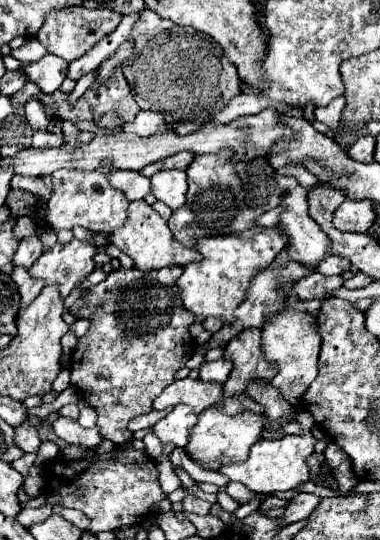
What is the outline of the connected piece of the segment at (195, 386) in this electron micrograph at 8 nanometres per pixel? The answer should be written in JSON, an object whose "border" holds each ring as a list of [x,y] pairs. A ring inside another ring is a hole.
{"border":[[[174,380],[172,386],[168,386],[156,400],[154,400],[154,410],[162,412],[166,408],[174,408],[178,404],[186,404],[194,408],[196,414],[206,410],[208,406],[220,404],[222,402],[222,386],[220,384],[206,384],[202,380]]]}

